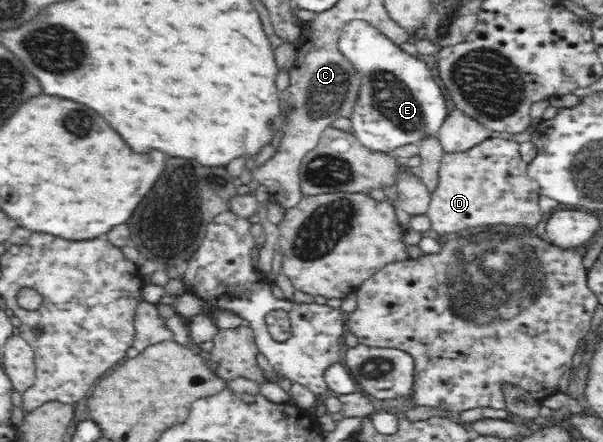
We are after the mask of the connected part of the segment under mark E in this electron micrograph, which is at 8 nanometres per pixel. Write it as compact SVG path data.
M363 20L339 27L339 49L354 68L361 70L361 90L353 116L353 135L363 145L392 152L402 145L417 144L436 137L448 115L446 97L434 80L426 59L413 57Z

